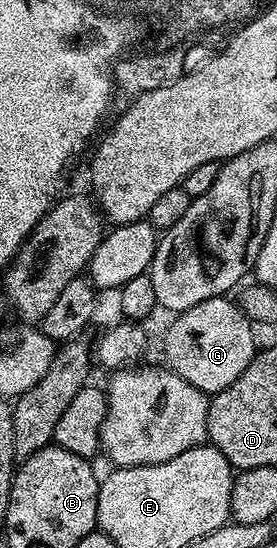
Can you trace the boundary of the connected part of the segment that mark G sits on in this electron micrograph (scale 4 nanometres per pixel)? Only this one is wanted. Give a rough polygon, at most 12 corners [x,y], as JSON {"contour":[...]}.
{"contour":[[230,296],[172,321],[166,368],[208,395],[257,352],[256,326]]}

